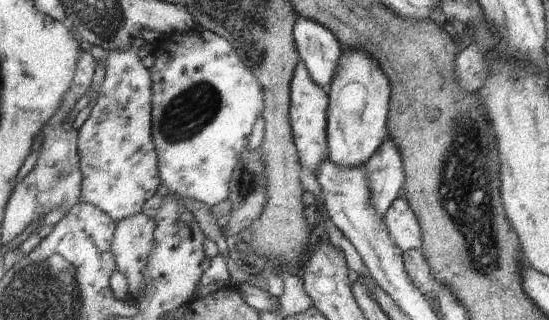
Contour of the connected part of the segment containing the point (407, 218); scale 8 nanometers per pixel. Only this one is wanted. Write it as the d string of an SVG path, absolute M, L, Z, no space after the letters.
M397 198L385 214L385 223L393 236L394 242L402 250L421 249L424 246L424 235L421 221L410 206L408 200Z

